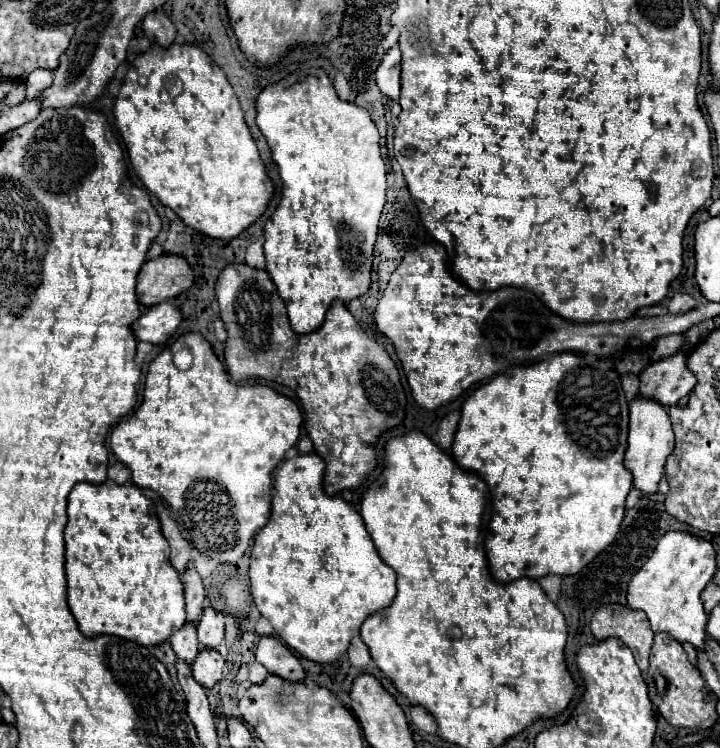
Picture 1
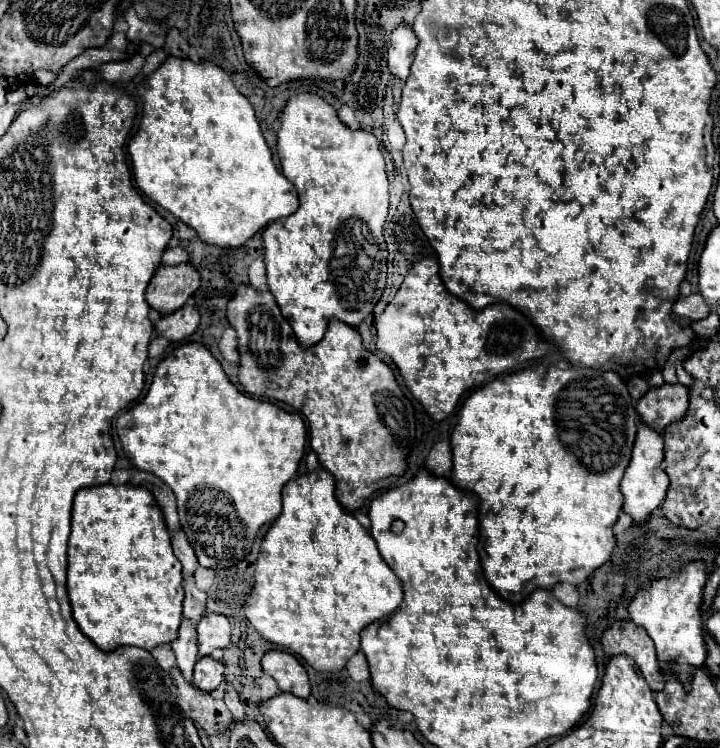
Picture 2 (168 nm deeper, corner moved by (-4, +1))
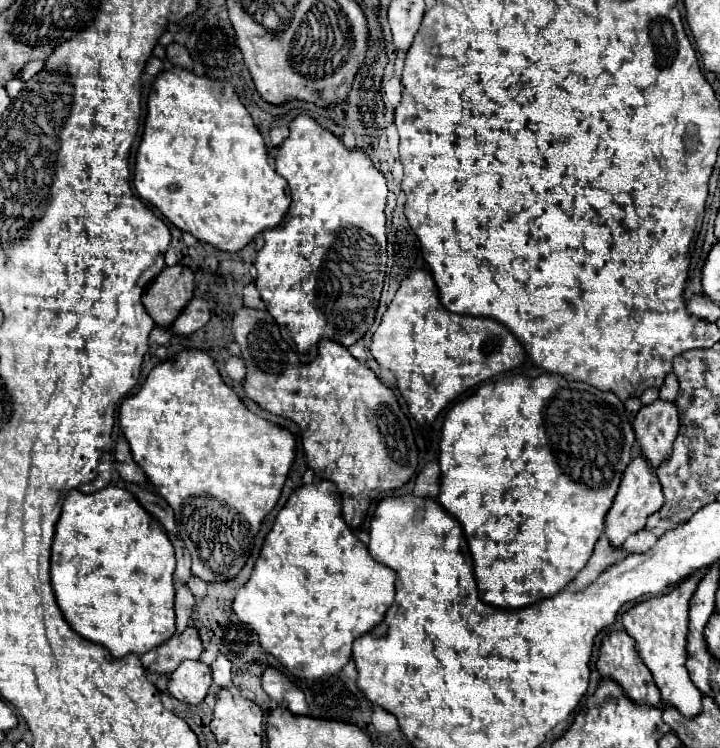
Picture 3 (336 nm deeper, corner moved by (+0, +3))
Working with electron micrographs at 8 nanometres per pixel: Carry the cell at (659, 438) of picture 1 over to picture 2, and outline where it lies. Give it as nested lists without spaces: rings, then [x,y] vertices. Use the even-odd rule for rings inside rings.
[[[639,427],[631,463],[621,481],[621,493],[623,493],[621,511],[631,515],[633,525],[645,523],[645,519],[663,503],[663,499],[667,495],[669,479],[667,479],[665,471],[661,469],[661,463],[663,463],[663,437],[657,431],[649,431],[649,427]]]

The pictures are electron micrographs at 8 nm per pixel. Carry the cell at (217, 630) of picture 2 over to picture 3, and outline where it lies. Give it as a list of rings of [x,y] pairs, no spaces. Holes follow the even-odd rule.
[[[195,621],[189,623],[185,633],[181,633],[179,637],[171,637],[163,645],[159,645],[157,651],[159,657],[149,667],[149,671],[157,671],[157,673],[173,673],[173,669],[177,669],[181,661],[199,659],[199,655],[203,653],[203,641],[199,637],[199,629],[195,627]]]

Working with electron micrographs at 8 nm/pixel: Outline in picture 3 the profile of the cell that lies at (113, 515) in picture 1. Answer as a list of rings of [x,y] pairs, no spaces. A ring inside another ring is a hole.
[[[105,487],[91,495],[71,489],[67,493],[55,529],[51,585],[61,613],[81,637],[105,645],[113,657],[125,657],[127,653],[143,655],[171,639],[175,633],[173,571],[175,555],[165,529],[149,511],[141,507],[129,489]]]

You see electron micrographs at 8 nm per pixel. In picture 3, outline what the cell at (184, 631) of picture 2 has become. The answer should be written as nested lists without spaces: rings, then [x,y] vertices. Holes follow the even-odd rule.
[[[175,583],[175,613],[177,613],[177,633],[181,635],[187,625],[189,625],[189,619],[193,615],[193,607],[195,607],[195,599],[189,591],[187,585],[181,585],[181,583]]]

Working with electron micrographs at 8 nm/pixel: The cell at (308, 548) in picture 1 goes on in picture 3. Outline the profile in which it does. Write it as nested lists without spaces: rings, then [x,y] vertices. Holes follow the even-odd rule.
[[[315,481],[311,485],[303,485],[299,489],[295,489],[291,493],[291,497],[287,499],[285,507],[277,513],[277,519],[271,527],[271,531],[267,533],[265,537],[265,543],[263,543],[263,549],[259,553],[259,559],[253,567],[253,573],[249,577],[249,581],[237,589],[235,593],[235,599],[233,599],[233,613],[245,623],[249,625],[257,637],[259,637],[259,643],[265,651],[269,651],[271,655],[275,655],[295,677],[305,677],[305,679],[319,679],[319,677],[327,677],[327,675],[333,675],[333,673],[339,673],[347,661],[351,659],[351,647],[353,647],[353,641],[357,637],[361,637],[363,633],[371,631],[381,619],[383,615],[387,613],[387,609],[391,607],[393,603],[393,597],[395,597],[395,581],[397,581],[397,573],[393,573],[387,565],[381,565],[379,561],[375,561],[367,549],[365,543],[361,543],[357,539],[357,535],[353,533],[353,529],[349,529],[349,525],[343,521],[341,517],[341,495],[337,491],[337,487],[331,483],[331,481]]]

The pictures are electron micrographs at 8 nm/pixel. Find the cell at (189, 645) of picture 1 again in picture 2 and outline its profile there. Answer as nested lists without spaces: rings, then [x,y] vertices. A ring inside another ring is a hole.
[[[185,577],[183,579],[185,599],[183,599],[183,617],[199,623],[199,619],[205,615],[205,593],[195,587],[195,579]]]

